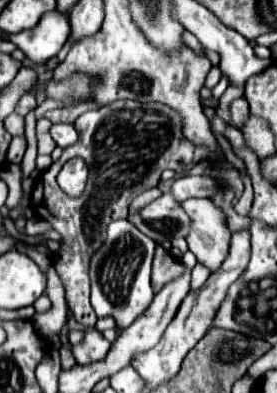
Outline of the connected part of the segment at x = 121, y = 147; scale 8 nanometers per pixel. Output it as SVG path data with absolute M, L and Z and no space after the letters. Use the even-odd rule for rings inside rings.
M116 100L110 106L104 106L104 108L98 108L98 110L90 110L86 114L78 116L76 122L74 122L74 128L78 130L78 142L72 144L72 146L68 146L68 148L64 148L62 156L46 172L42 172L42 176L38 178L38 182L34 186L34 192L32 192L32 210L40 218L52 222L54 230L58 230L62 234L62 242L64 244L54 254L54 266L56 266L56 272L62 278L64 288L66 288L68 308L72 310L72 316L76 318L76 322L80 322L82 326L94 326L98 318L96 318L92 306L90 306L88 268L90 268L92 254L106 240L106 226L112 220L128 218L128 206L130 206L130 202L140 192L158 186L160 180L148 180L148 176L154 174L156 170L158 170L158 176L166 168L172 168L178 174L188 172L196 164L196 144L184 138L184 134L182 134L182 118L178 116L178 112L174 112L172 108L168 108L166 104L160 104L160 102L142 104L142 102L136 102L136 100ZM74 156L84 158L86 164L88 164L88 168L90 168L86 190L78 198L72 198L72 196L64 194L58 188L58 182L56 182L56 174L60 172L62 164L66 160L70 160L70 158L74 158Z

